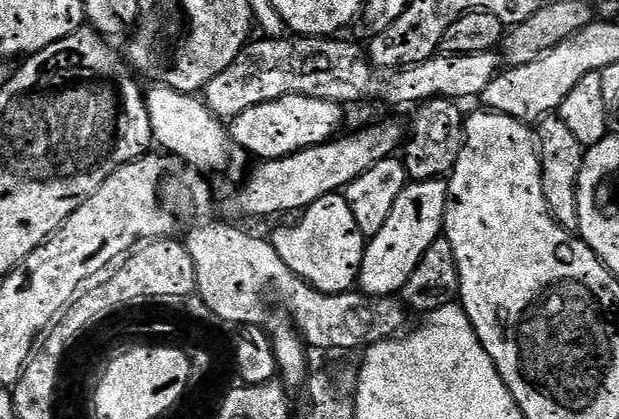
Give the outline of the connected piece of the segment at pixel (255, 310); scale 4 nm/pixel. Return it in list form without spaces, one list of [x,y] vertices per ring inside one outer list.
[[[198,224],[191,230],[187,236],[184,236],[184,243],[188,254],[192,256],[192,266],[196,266],[196,292],[204,300],[208,309],[211,310],[211,314],[215,321],[223,320],[226,324],[240,324],[239,326],[247,325],[265,325],[266,320],[266,295],[269,294],[270,288],[278,295],[280,303],[286,307],[286,312],[289,319],[292,321],[297,333],[302,337],[303,341],[311,349],[314,348],[359,348],[359,350],[365,350],[370,345],[380,342],[381,340],[393,340],[403,331],[402,327],[406,324],[406,315],[408,315],[408,309],[401,299],[392,296],[367,296],[365,292],[361,290],[351,290],[348,292],[321,292],[316,290],[307,280],[302,280],[295,274],[291,268],[284,264],[284,258],[280,258],[280,254],[276,254],[276,250],[273,248],[271,241],[264,238],[261,240],[258,236],[249,236],[246,232],[241,232],[238,228],[233,228],[230,224]]]

